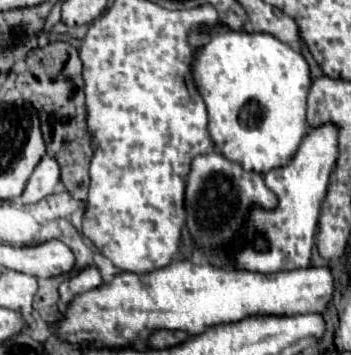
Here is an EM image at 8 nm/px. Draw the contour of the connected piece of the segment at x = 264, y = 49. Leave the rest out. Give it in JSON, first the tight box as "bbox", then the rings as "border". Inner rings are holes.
{"bbox":[193,30,311,174],"border":[[[233,30],[217,32],[209,44],[195,52],[193,78],[207,106],[207,130],[211,140],[227,160],[241,164],[245,170],[265,174],[273,168],[285,166],[297,154],[299,144],[307,132],[305,108],[311,76],[305,58],[289,44],[283,44],[271,34],[247,34]]]}

